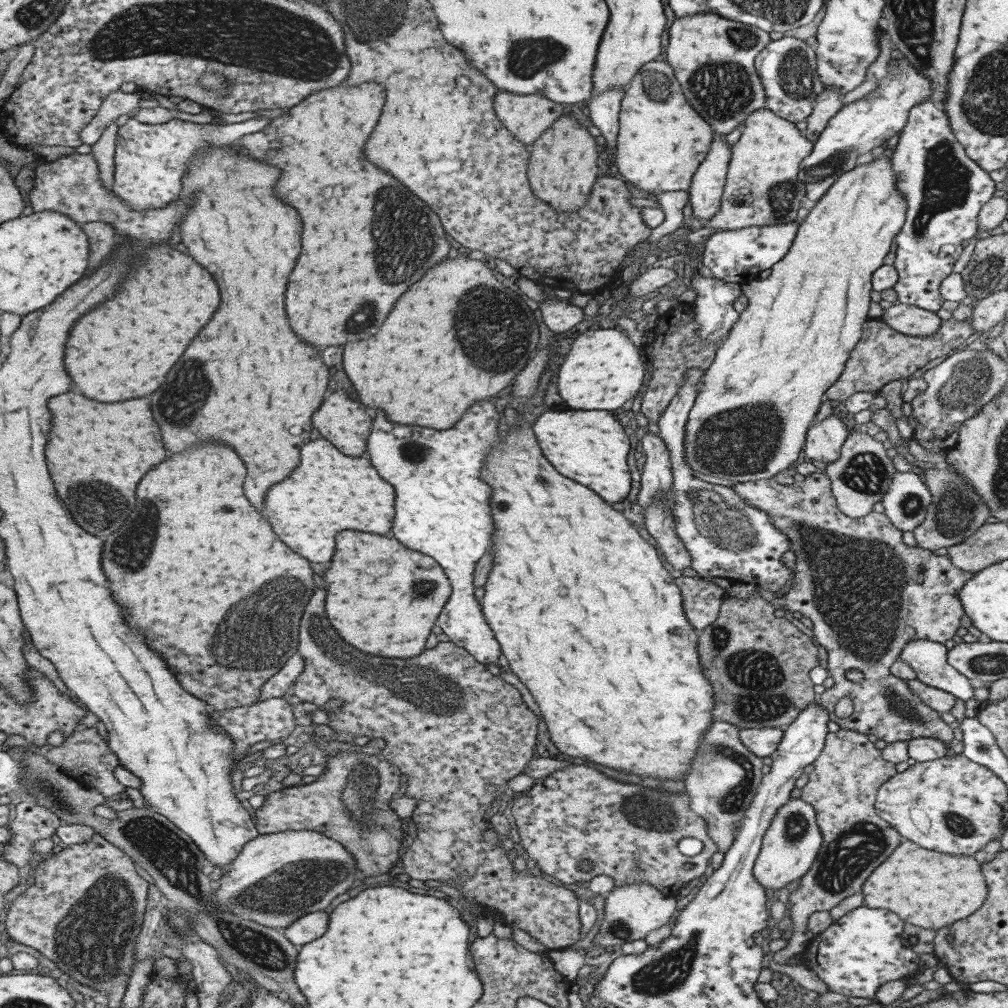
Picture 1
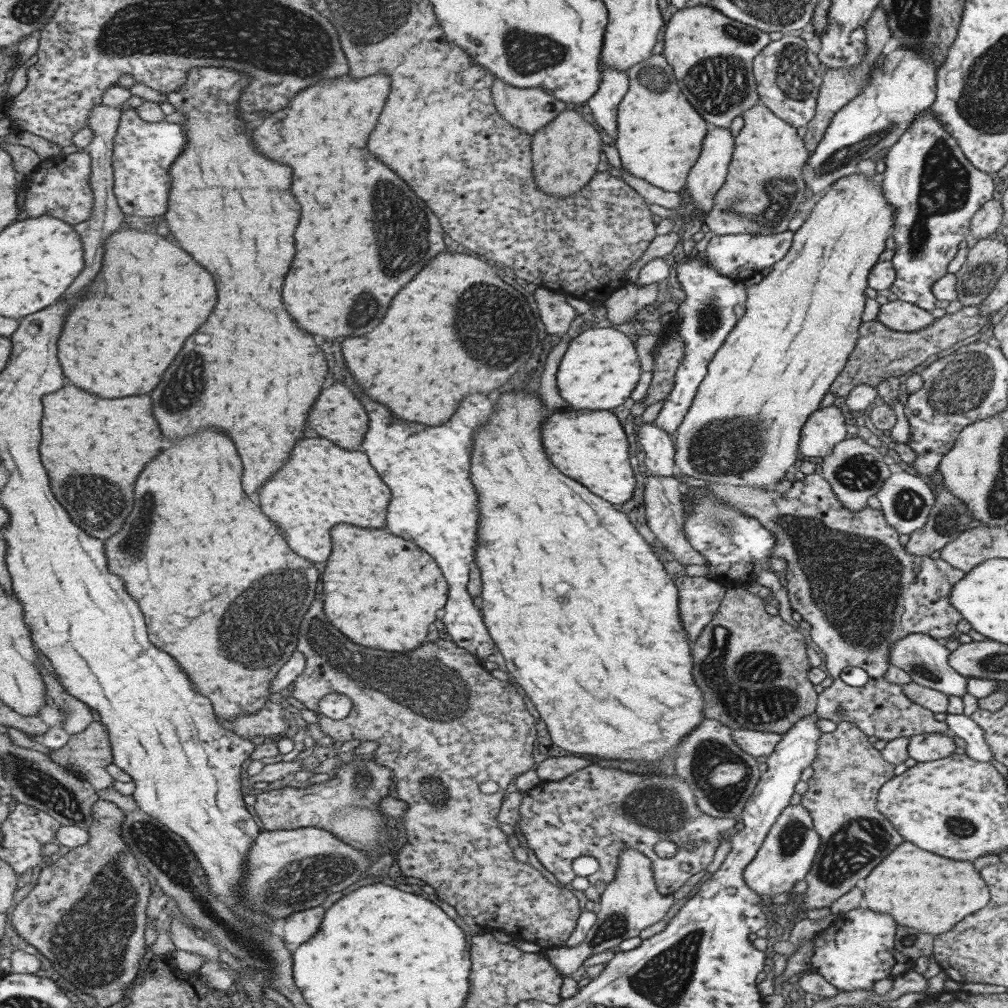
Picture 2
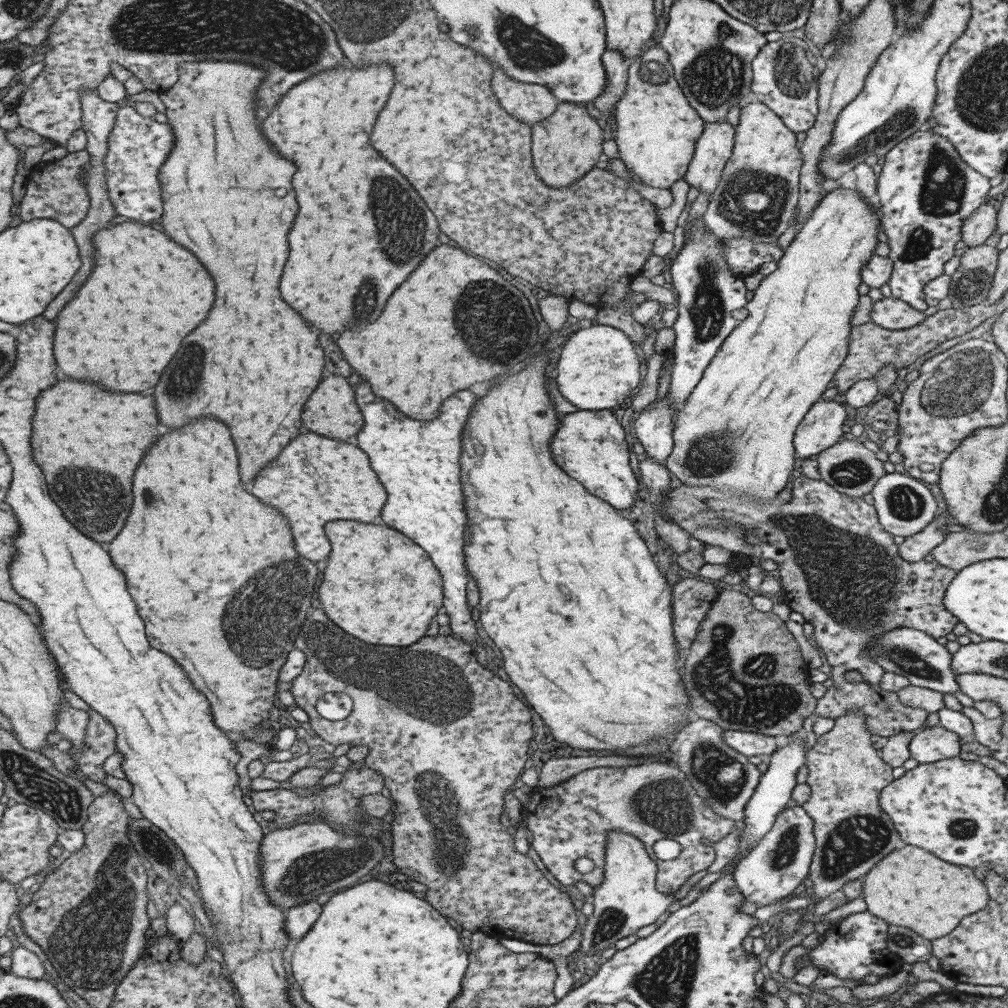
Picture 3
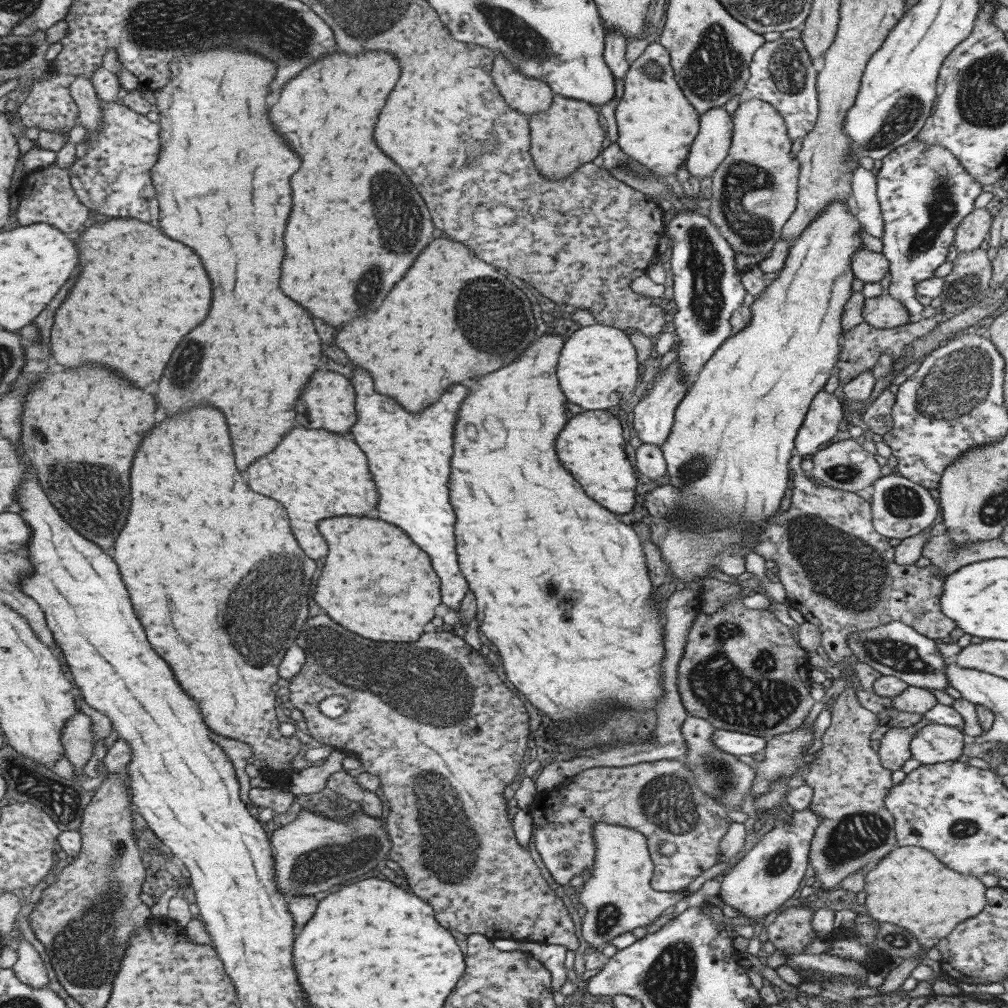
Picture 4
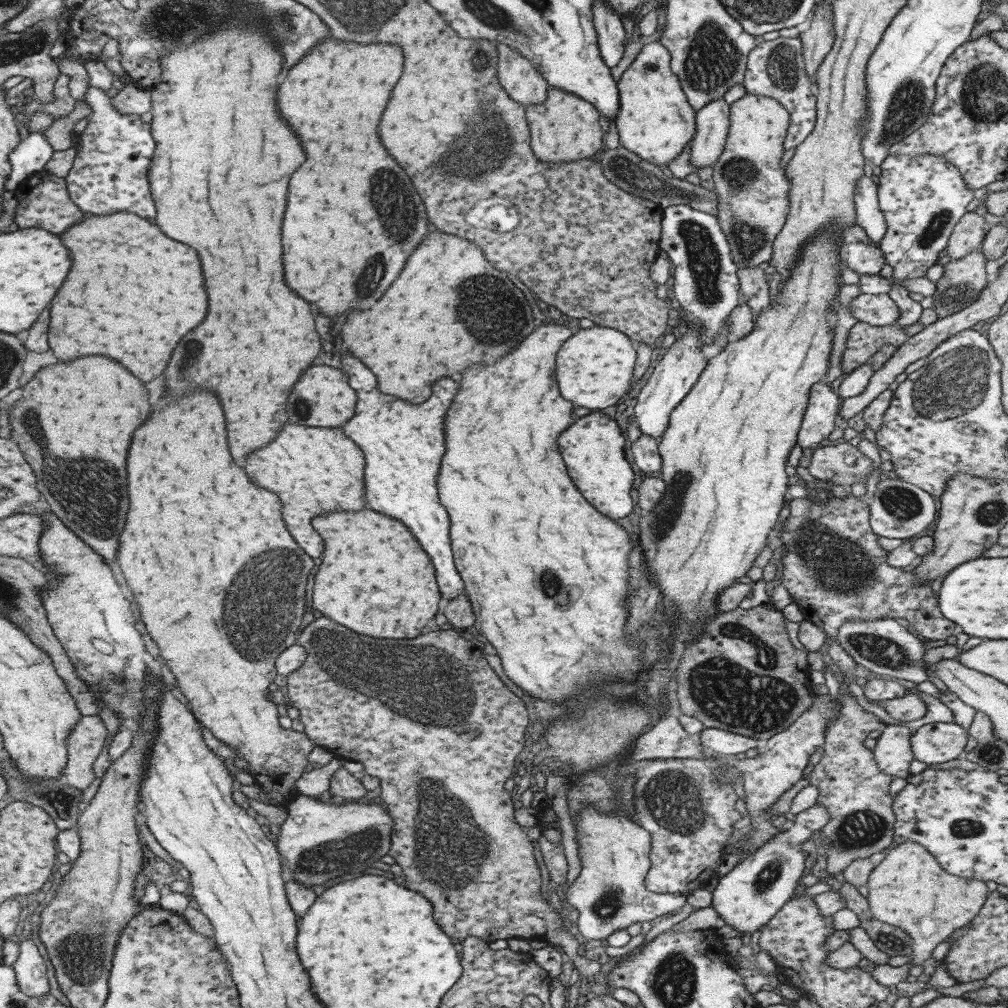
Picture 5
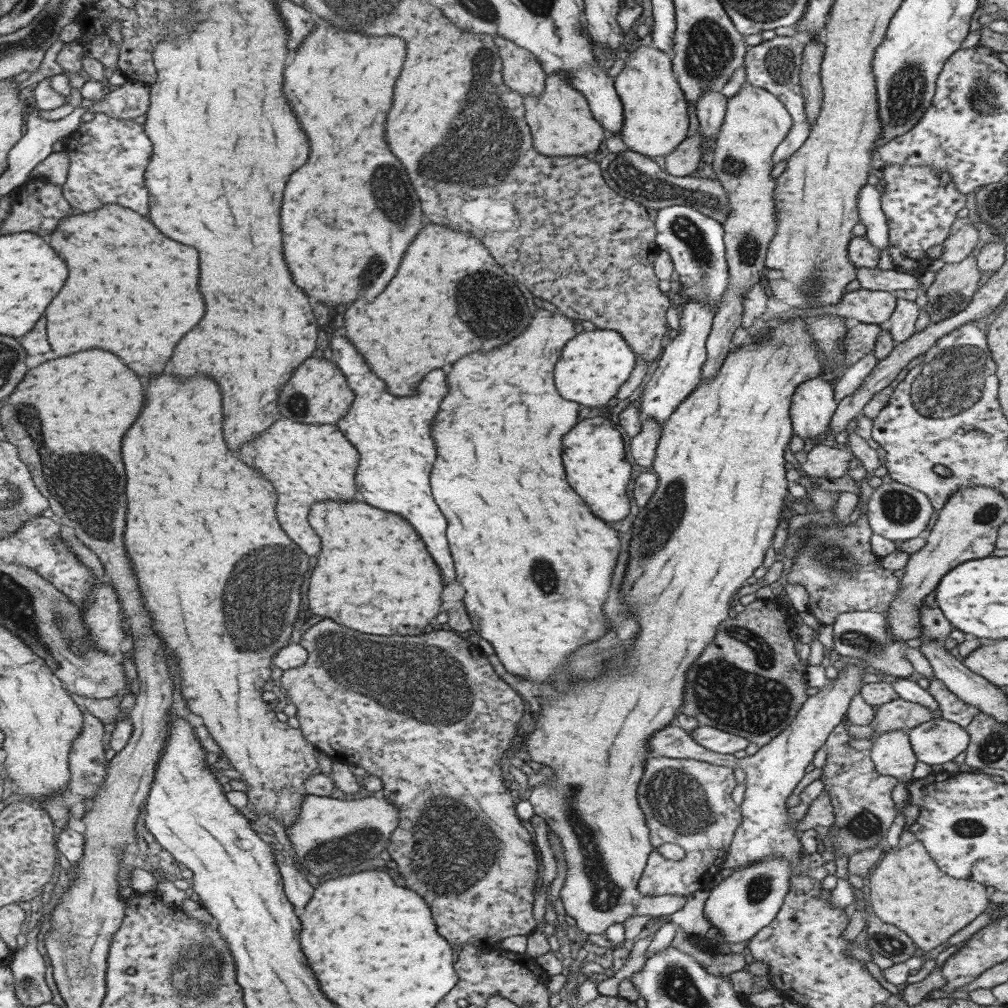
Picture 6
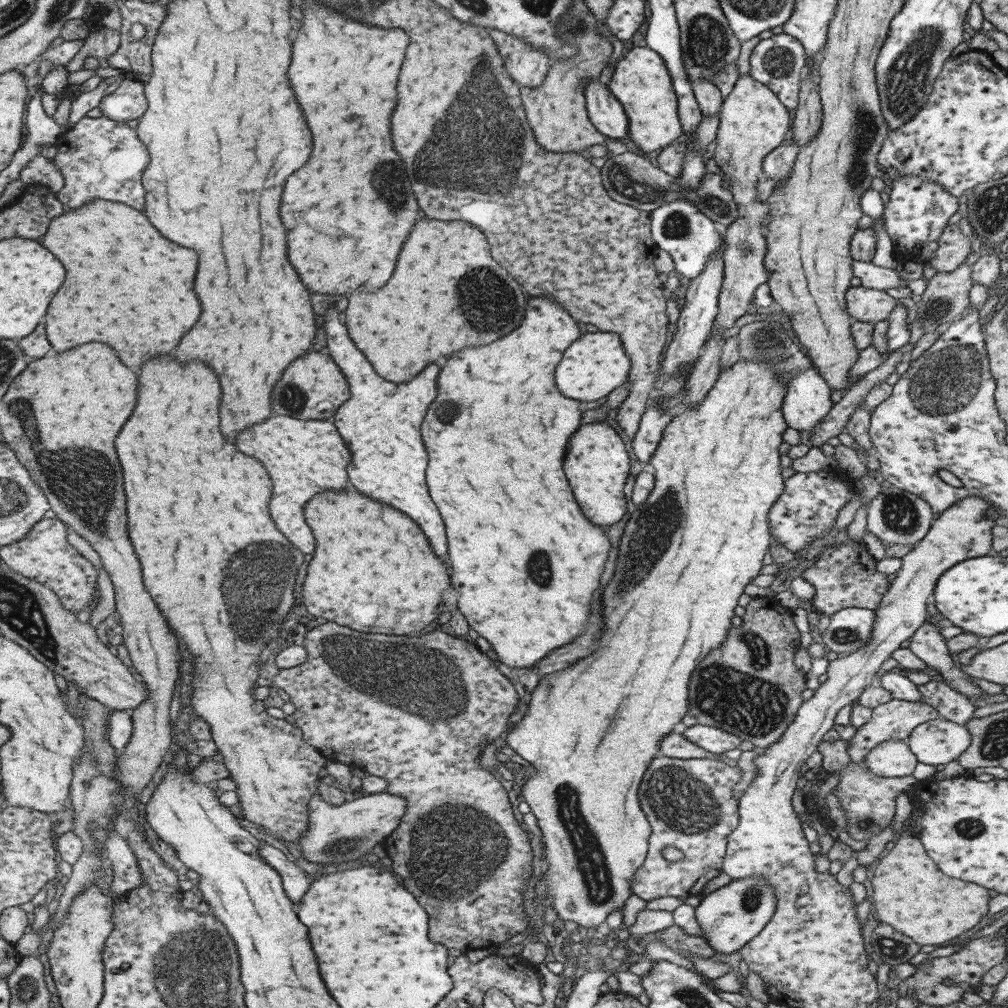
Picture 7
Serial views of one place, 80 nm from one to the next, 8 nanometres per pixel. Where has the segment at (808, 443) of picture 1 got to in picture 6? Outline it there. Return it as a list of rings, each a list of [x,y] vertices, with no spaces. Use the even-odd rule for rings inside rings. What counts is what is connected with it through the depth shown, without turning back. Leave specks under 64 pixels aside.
[[[822,376],[800,382],[790,400],[792,432],[802,440],[815,439],[817,434],[827,432],[831,415],[838,402],[833,398],[828,380]]]

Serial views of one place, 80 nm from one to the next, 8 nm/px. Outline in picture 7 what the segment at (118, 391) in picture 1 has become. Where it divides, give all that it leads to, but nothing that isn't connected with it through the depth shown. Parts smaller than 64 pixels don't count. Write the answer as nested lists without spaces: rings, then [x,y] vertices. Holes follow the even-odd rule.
[[[98,198],[95,202],[91,201],[85,204],[83,208],[77,208],[65,216],[55,218],[43,240],[43,246],[47,246],[57,258],[63,258],[63,264],[67,266],[67,282],[63,284],[63,290],[59,290],[59,294],[55,296],[55,302],[51,304],[51,314],[47,316],[47,334],[57,352],[71,350],[85,342],[107,342],[109,346],[115,346],[115,350],[119,350],[119,358],[123,358],[123,362],[127,362],[127,366],[131,366],[133,370],[141,370],[141,366],[145,364],[145,360],[149,356],[169,354],[181,342],[181,338],[187,334],[187,330],[191,330],[197,324],[197,320],[201,318],[201,302],[193,290],[193,282],[195,282],[197,266],[199,266],[197,252],[189,250],[185,246],[179,246],[179,244],[167,240],[165,236],[161,236],[159,230],[155,226],[151,226],[151,222],[147,220],[147,216],[143,212],[127,206],[124,202],[111,202]]]

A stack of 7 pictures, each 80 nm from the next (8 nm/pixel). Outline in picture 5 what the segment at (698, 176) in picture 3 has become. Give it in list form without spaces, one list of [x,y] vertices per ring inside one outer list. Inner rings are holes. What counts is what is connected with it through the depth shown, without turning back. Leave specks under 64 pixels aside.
[[[723,98],[704,104],[694,114],[695,130],[690,140],[690,165],[699,168],[712,166],[722,151],[727,134],[728,104]]]

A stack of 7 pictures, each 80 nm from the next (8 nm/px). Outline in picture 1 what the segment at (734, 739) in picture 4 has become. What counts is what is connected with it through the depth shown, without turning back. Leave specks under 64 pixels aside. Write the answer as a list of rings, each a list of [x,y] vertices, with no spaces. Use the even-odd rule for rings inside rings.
[[[779,728],[739,729],[739,741],[741,745],[757,756],[767,760],[777,750],[783,736],[783,730]]]

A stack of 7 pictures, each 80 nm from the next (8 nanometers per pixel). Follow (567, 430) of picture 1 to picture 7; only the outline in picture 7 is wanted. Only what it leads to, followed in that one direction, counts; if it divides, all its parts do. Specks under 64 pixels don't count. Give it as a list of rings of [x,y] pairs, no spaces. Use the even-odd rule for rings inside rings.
[[[605,422],[581,426],[567,442],[563,472],[581,514],[595,526],[605,528],[621,520],[627,510],[623,484],[629,470],[625,446],[614,429]]]

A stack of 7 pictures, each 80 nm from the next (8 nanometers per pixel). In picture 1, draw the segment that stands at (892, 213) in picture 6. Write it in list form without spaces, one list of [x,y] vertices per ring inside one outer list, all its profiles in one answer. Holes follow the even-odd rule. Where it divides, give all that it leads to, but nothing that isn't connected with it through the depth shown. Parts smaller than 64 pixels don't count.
[[[924,100],[909,109],[905,126],[898,134],[895,148],[890,151],[890,169],[896,174],[894,187],[905,201],[903,226],[895,234],[894,261],[892,266],[898,280],[893,286],[899,303],[936,313],[944,302],[939,294],[939,284],[952,273],[952,267],[962,252],[961,242],[977,234],[976,216],[979,209],[993,197],[994,182],[991,176],[975,164],[955,140],[948,127],[948,118],[939,103]]]

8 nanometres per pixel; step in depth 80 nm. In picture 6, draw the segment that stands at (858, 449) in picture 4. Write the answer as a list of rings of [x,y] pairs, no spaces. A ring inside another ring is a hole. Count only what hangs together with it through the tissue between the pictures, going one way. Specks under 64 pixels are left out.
[[[816,442],[799,468],[801,473],[809,477],[839,478],[855,466],[862,465],[847,446],[842,450],[841,446],[831,447]]]

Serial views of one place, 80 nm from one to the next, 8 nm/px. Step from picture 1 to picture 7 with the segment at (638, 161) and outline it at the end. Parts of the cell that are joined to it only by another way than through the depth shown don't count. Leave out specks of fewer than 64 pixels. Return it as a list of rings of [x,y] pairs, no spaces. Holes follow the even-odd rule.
[[[633,47],[620,61],[617,61],[606,87],[619,101],[626,114],[628,134],[625,141],[631,149],[638,153],[653,152],[682,138],[671,77],[663,59],[657,53],[647,47]]]

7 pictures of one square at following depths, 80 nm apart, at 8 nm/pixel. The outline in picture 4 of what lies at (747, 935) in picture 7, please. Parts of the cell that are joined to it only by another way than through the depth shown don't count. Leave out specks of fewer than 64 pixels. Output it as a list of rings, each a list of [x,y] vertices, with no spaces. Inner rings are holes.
[[[809,809],[782,814],[773,829],[758,835],[754,846],[721,878],[718,898],[723,904],[739,910],[743,916],[758,920],[777,910],[796,892],[807,873],[810,840],[819,826],[820,818]]]

